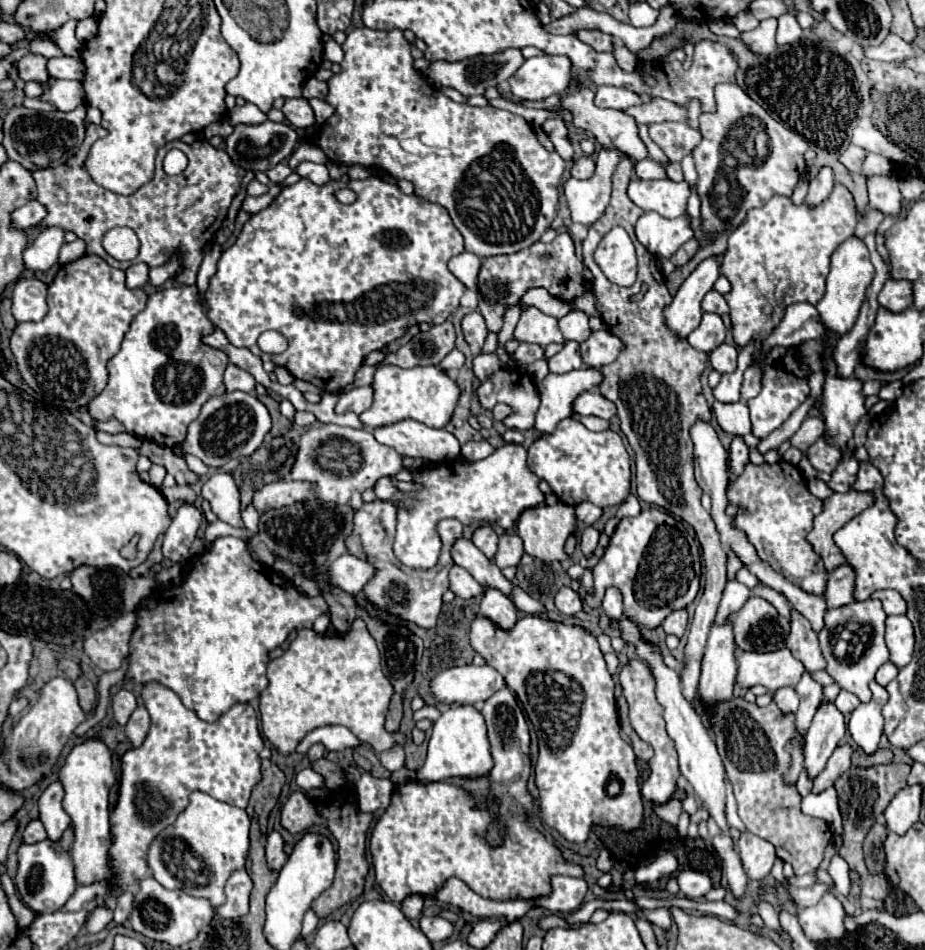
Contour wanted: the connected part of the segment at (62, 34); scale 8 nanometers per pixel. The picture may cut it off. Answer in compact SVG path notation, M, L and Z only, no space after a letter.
M67 21L61 29L49 33L57 41L57 45L63 49L63 53L71 55L71 57L79 57L79 53L81 53L81 43L75 37L75 25L77 25L77 21Z

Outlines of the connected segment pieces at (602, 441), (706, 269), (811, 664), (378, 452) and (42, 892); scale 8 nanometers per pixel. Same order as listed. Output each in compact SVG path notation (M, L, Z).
M565 419L549 437L539 437L529 447L529 469L551 485L559 501L575 507L581 501L591 501L597 507L619 505L627 499L631 487L631 459L615 431L589 431L575 419Z
M709 257L685 279L673 301L665 307L665 325L671 329L675 339L687 339L691 331L697 329L701 321L701 299L713 289L719 277L721 257Z
M793 609L793 621L791 621L791 633L787 639L787 649L797 657L801 663L805 663L807 671L825 669L825 659L821 657L821 647L817 641L817 633L811 629L809 621L801 617Z
M321 423L301 433L297 441L295 463L285 479L309 481L311 485L315 485L309 499L345 505L349 503L353 491L363 493L365 489L373 489L381 477L395 477L401 469L403 463L399 453L395 449L389 449L387 445L381 445L371 431Z
M67 829L61 843L53 843L53 841L45 839L35 845L19 847L19 853L17 853L19 871L15 877L15 885L17 885L17 891L21 893L21 901L35 913L57 911L75 893L77 881L75 881L75 873L73 873L73 861L69 855L71 845L73 845L73 829Z

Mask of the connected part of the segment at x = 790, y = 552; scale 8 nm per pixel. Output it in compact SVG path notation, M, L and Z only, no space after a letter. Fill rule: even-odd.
M777 461L773 465L749 463L743 475L729 485L727 497L733 505L749 505L749 513L735 517L735 521L737 527L747 533L757 553L801 589L823 595L829 573L821 569L821 561L817 561L817 555L805 541L807 531L813 527L813 517L821 513L821 501L809 493L799 469L787 461Z

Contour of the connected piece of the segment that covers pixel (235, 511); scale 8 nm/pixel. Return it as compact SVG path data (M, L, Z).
M217 473L209 477L201 491L203 499L207 499L215 511L215 515L235 527L243 527L239 513L239 491L229 473Z

